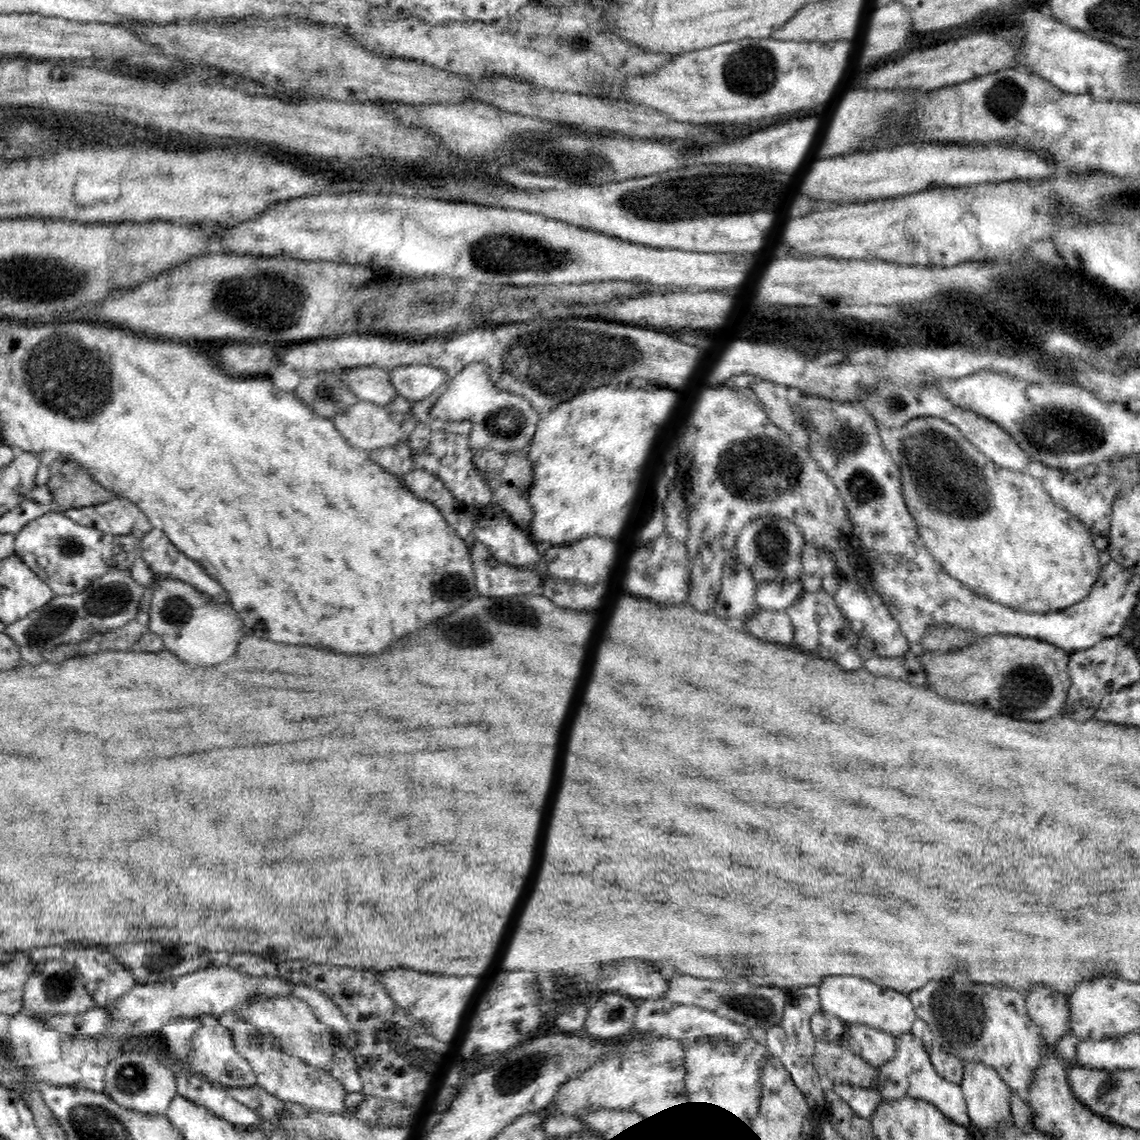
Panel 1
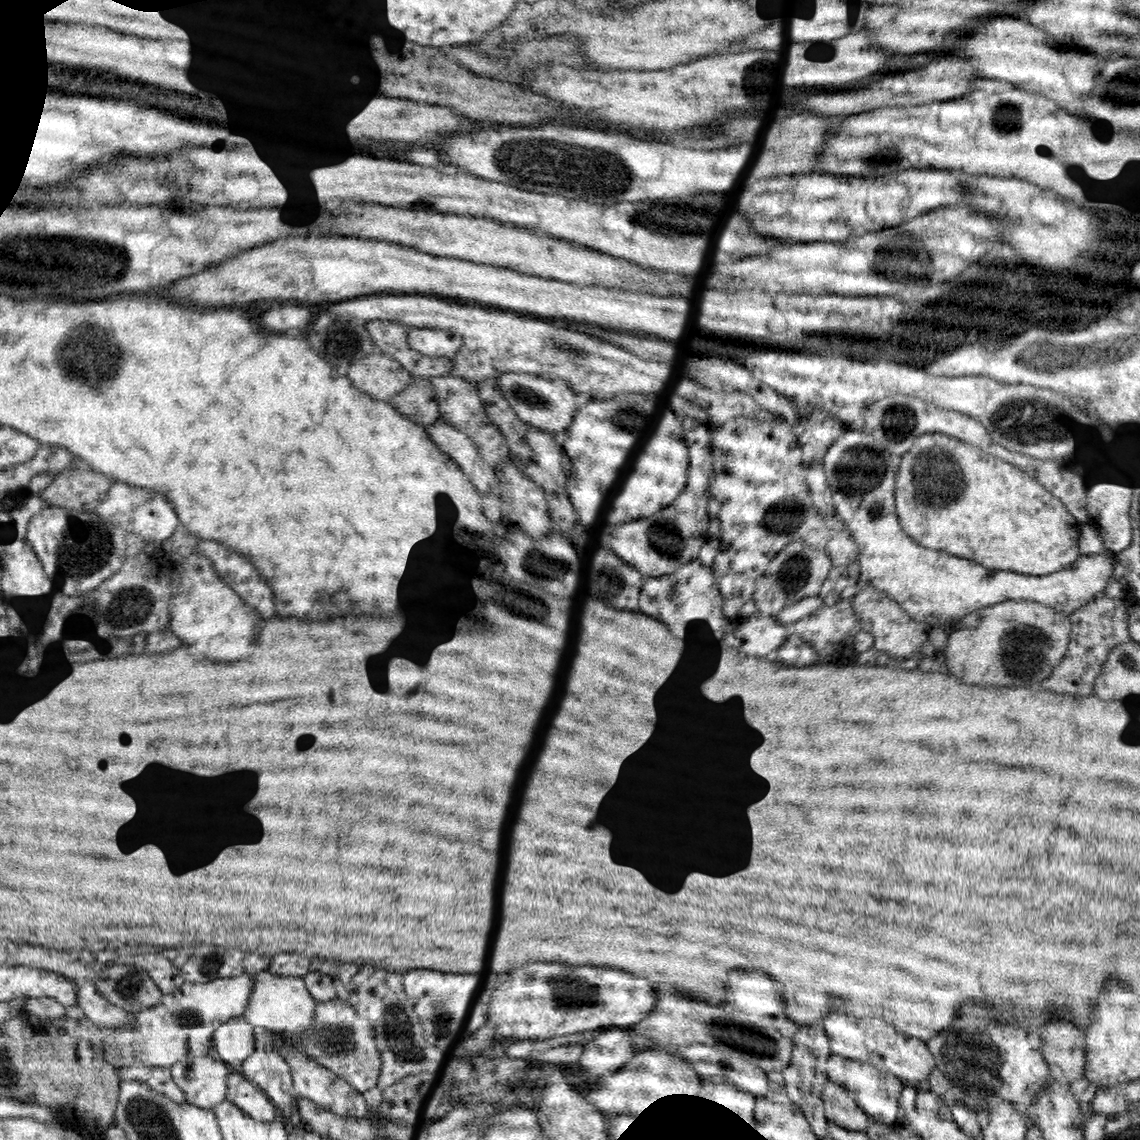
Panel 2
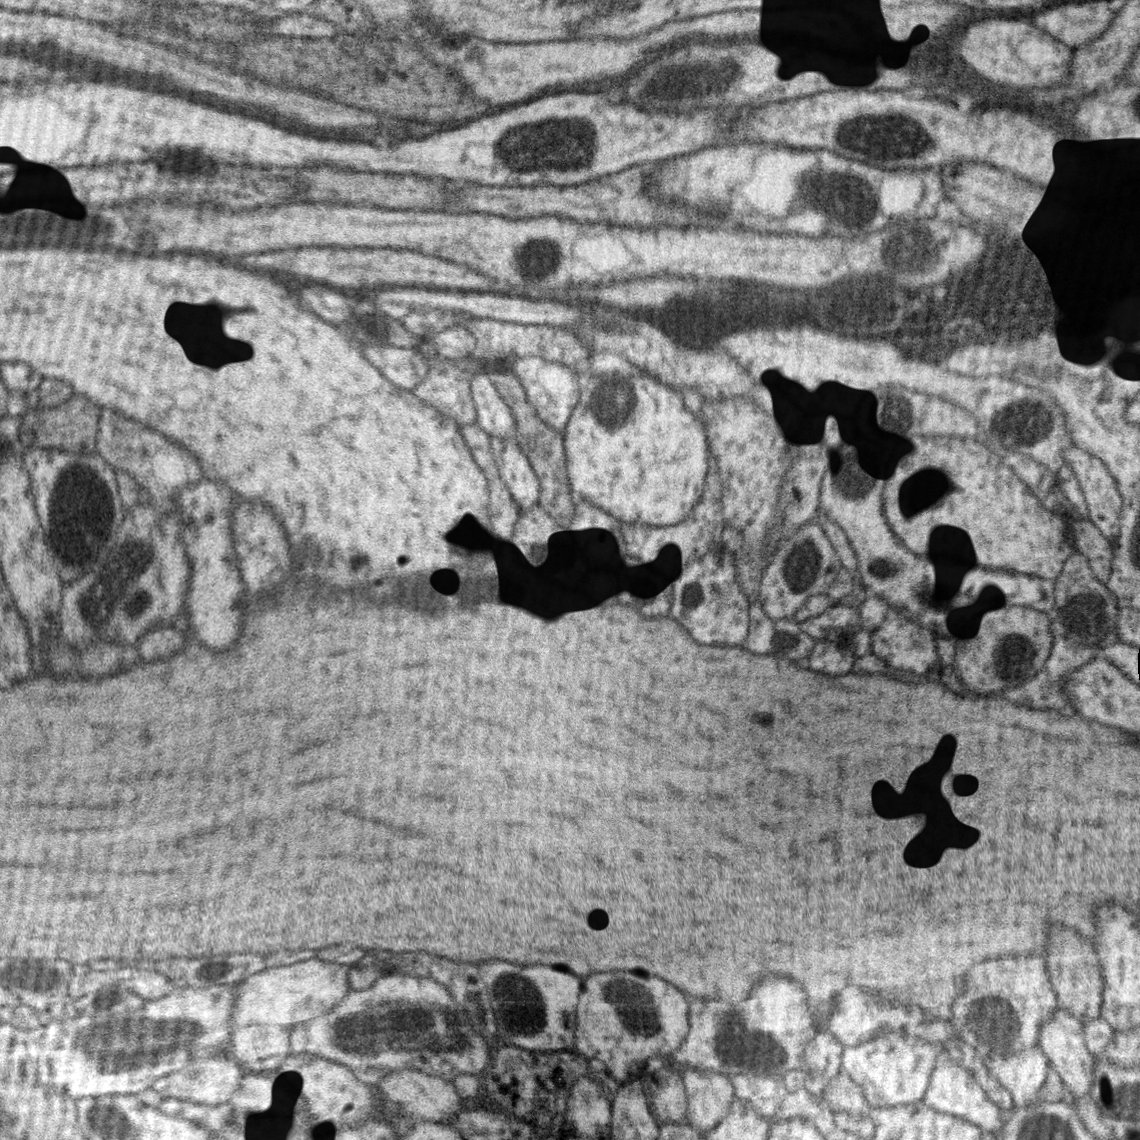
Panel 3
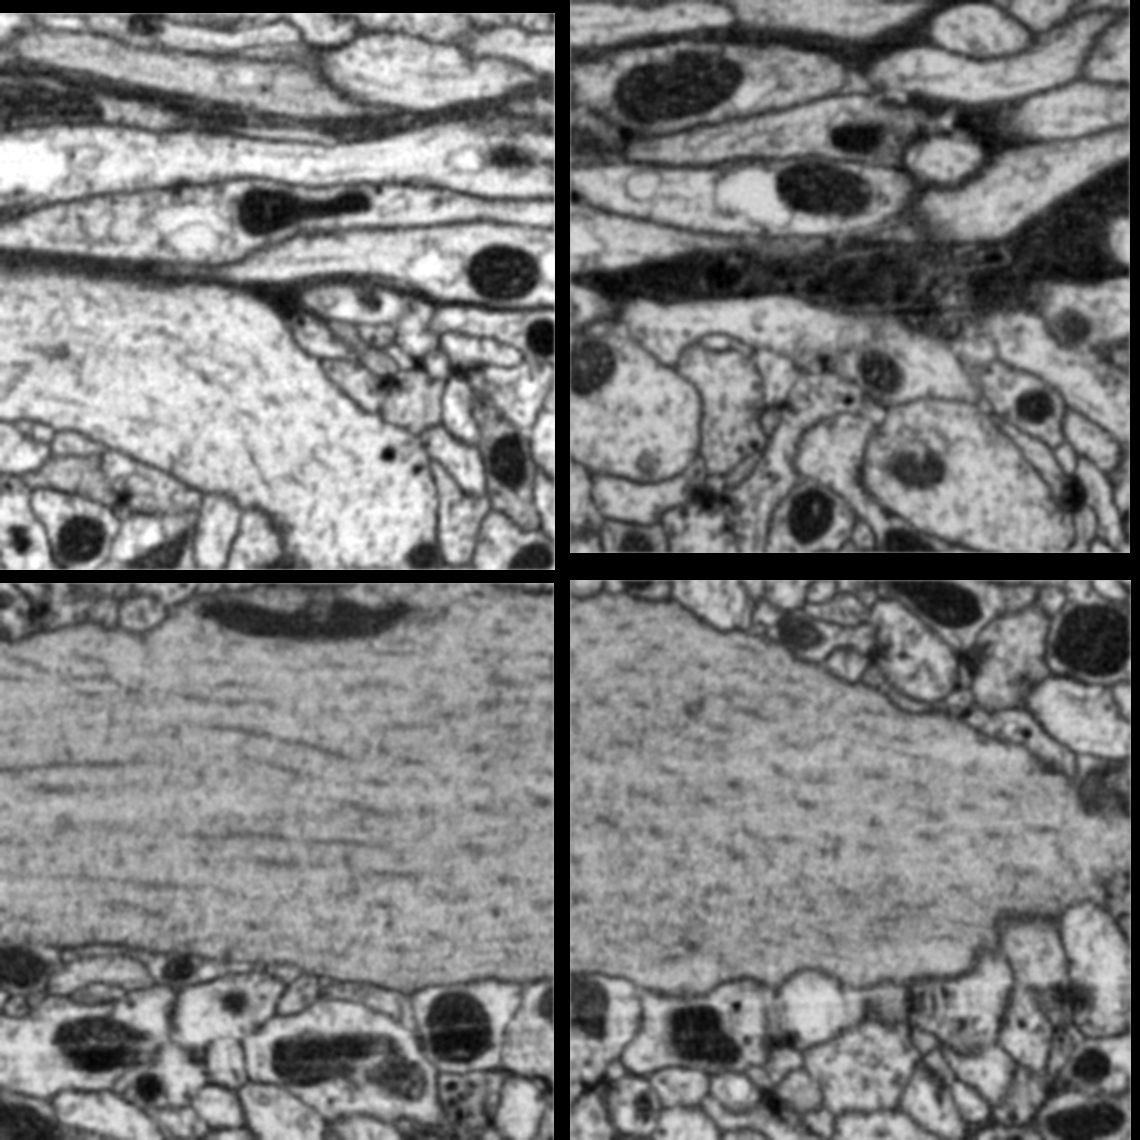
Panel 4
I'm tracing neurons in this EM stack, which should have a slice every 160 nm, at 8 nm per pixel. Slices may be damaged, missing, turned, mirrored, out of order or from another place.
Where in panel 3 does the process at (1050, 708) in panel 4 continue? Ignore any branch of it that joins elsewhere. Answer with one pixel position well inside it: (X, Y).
(1102, 691)

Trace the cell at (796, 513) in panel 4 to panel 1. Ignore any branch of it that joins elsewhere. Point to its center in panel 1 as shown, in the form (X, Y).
(772, 551)

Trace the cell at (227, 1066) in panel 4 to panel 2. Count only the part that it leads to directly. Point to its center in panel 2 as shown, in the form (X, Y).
(234, 1042)

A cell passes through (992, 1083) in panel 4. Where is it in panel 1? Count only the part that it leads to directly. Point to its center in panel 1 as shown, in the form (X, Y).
(989, 1101)

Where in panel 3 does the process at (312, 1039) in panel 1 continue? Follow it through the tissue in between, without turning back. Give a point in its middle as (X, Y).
(287, 994)

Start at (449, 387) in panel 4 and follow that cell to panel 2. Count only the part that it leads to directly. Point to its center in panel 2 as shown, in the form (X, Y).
(462, 408)

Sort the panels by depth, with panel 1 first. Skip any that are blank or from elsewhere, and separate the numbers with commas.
1, 2, 3, 4

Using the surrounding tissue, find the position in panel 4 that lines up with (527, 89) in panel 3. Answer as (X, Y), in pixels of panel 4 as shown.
(497, 101)

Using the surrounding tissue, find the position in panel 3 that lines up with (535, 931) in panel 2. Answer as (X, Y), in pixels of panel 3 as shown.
(606, 948)

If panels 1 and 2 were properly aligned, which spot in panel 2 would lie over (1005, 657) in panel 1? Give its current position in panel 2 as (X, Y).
(1001, 624)

